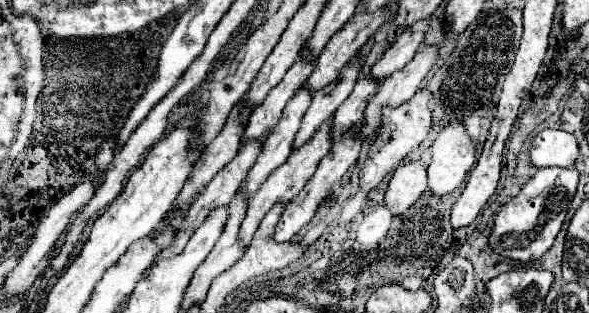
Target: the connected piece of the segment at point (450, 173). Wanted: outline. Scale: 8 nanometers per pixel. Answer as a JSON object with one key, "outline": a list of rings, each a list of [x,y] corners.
{"outline":[[[460,120],[448,124],[432,144],[428,186],[442,196],[466,180],[476,162],[476,148]]]}

